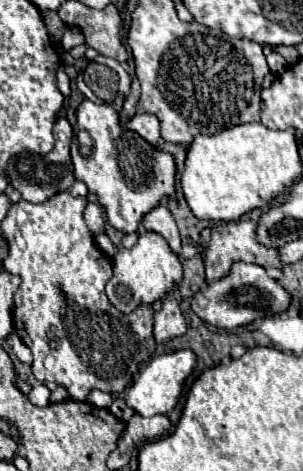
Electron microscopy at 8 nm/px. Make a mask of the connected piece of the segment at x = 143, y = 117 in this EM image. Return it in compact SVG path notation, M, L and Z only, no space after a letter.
M138 112L136 116L132 116L128 122L126 122L126 128L138 132L142 138L146 138L150 144L158 144L160 140L160 122L154 114L148 114L148 112Z

